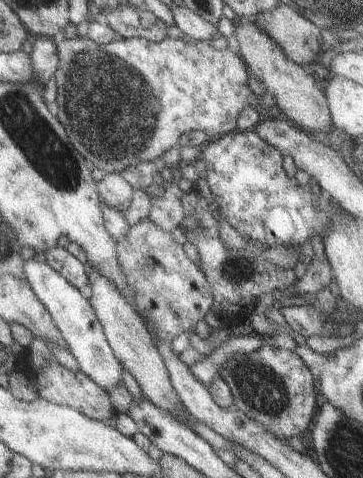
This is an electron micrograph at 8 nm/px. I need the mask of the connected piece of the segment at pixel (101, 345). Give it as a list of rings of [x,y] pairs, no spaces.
[[[35,259],[24,260],[23,272],[37,299],[47,308],[55,326],[59,328],[67,349],[77,359],[81,372],[105,391],[112,390],[122,380],[123,368],[103,334],[103,328],[89,299],[84,298],[80,290],[68,284],[48,263]]]

